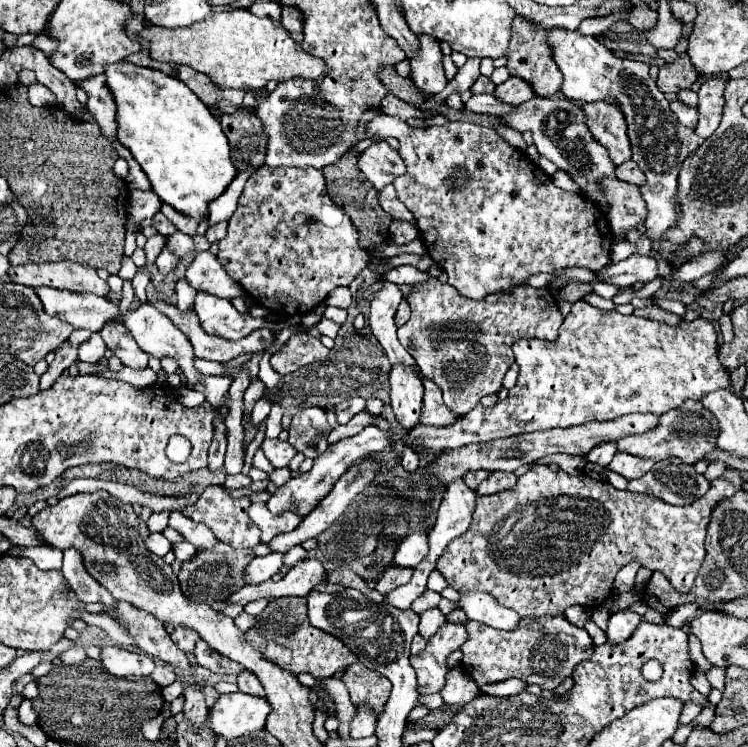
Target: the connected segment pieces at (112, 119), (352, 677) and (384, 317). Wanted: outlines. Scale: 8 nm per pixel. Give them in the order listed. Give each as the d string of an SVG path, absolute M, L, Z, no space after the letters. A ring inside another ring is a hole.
M104 75L90 77L86 81L80 81L78 87L84 87L88 91L88 103L86 109L92 113L94 123L102 129L102 133L112 143L116 139L116 103L112 101L112 93L106 85Z
M358 661L358 663L354 663L346 669L342 681L346 683L346 687L350 691L350 697L352 697L354 705L364 703L370 709L374 709L378 715L382 713L382 709L388 701L388 693L392 689L390 681L384 675L366 669Z
M380 277L380 281L382 281L382 287L374 295L372 305L370 305L368 329L378 339L378 343L386 351L392 365L400 363L404 367L416 367L414 357L410 353L406 353L406 349L400 345L400 341L396 337L398 327L394 325L394 315L396 315L400 301L404 299L404 295L398 289L398 285L386 283L384 277Z

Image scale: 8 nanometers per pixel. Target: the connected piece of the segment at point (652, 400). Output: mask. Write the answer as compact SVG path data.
M582 299L572 305L570 315L560 327L560 339L548 343L542 339L520 339L514 343L514 357L520 367L516 385L508 391L508 397L494 407L476 405L464 419L450 427L418 425L412 435L404 437L404 445L438 449L456 449L472 443L488 443L502 437L514 437L540 429L572 427L588 421L610 421L628 413L656 413L664 415L668 409L680 407L686 399L700 401L706 393L730 387L726 369L716 357L716 329L710 321L698 317L688 323L666 325L664 321L650 321L636 315L620 315L618 311L596 309Z

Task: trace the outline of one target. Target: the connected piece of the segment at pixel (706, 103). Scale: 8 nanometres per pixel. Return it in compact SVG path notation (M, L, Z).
M712 77L698 91L698 99L700 99L698 101L698 115L700 115L700 119L698 119L696 133L700 137L710 137L720 123L722 107L724 107L724 87L726 87L726 79Z

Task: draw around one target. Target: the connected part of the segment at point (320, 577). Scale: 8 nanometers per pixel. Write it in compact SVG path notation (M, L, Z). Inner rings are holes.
M310 557L294 565L280 581L266 581L262 585L246 585L240 591L236 591L230 597L230 603L246 605L256 599L270 599L270 597L284 597L284 595L296 595L306 597L314 587L326 583L326 569L322 561Z

